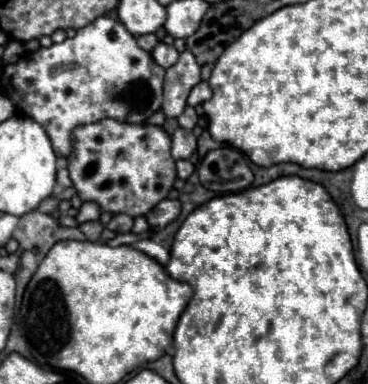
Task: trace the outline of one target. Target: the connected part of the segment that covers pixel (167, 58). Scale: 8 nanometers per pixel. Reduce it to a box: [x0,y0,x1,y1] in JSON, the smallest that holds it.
[151,43,179,69]

